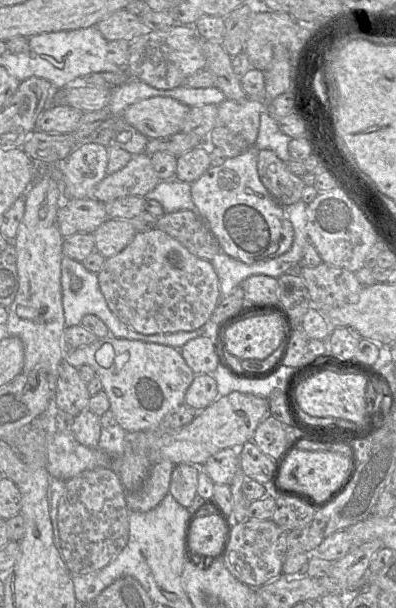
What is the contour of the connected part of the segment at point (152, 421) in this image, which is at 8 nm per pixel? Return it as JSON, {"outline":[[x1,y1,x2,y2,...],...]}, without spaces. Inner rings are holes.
{"outline":[[114,336,98,338,92,344,80,346,66,354,65,360,74,367,90,365,95,370,108,396,109,410,127,433,156,427,168,413,184,404,186,391,195,378,179,349],[104,344,111,344,115,352,110,367,98,365,95,360,95,354]]}

